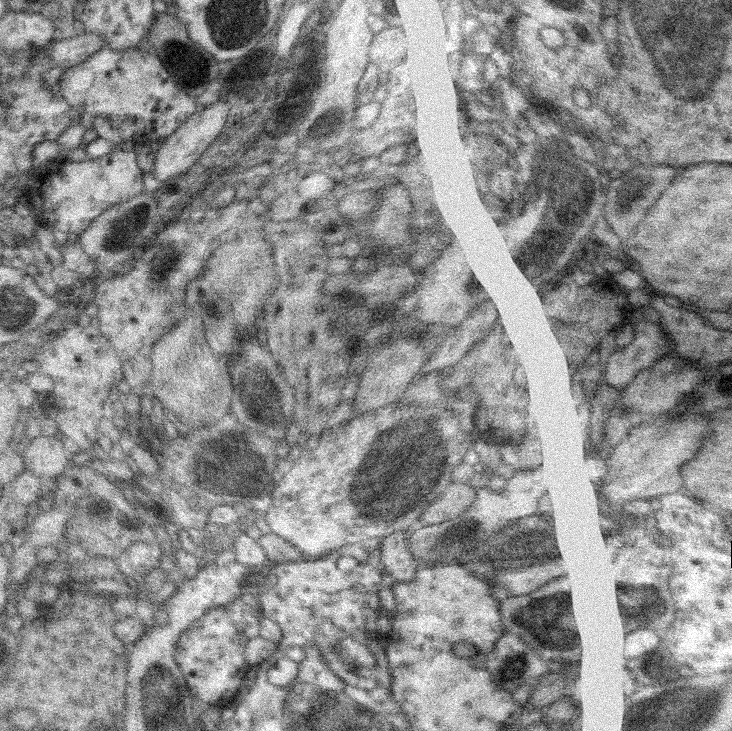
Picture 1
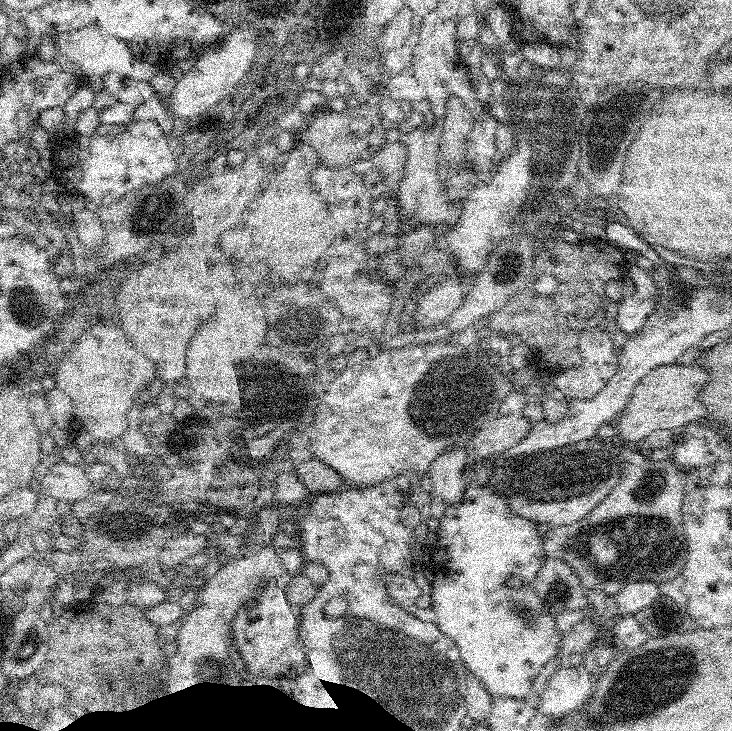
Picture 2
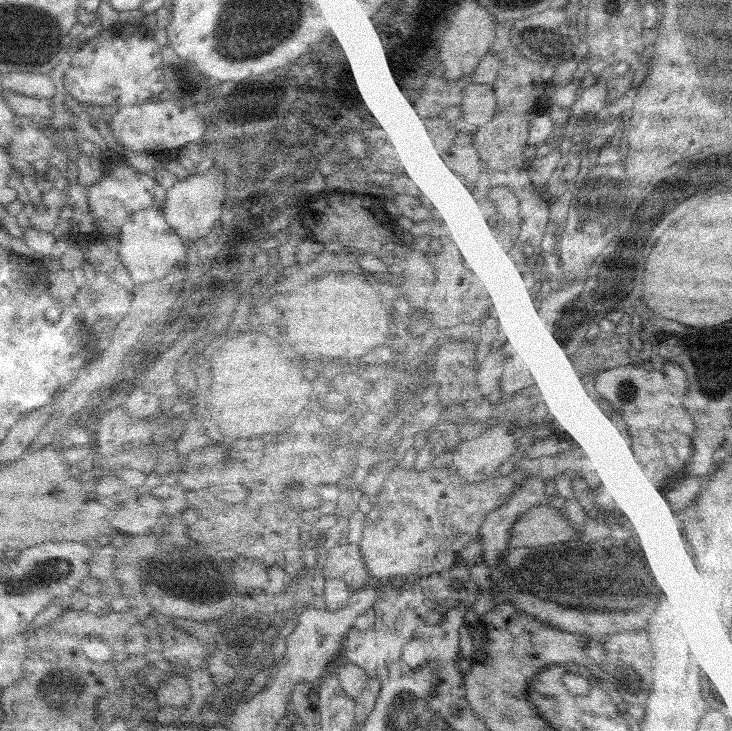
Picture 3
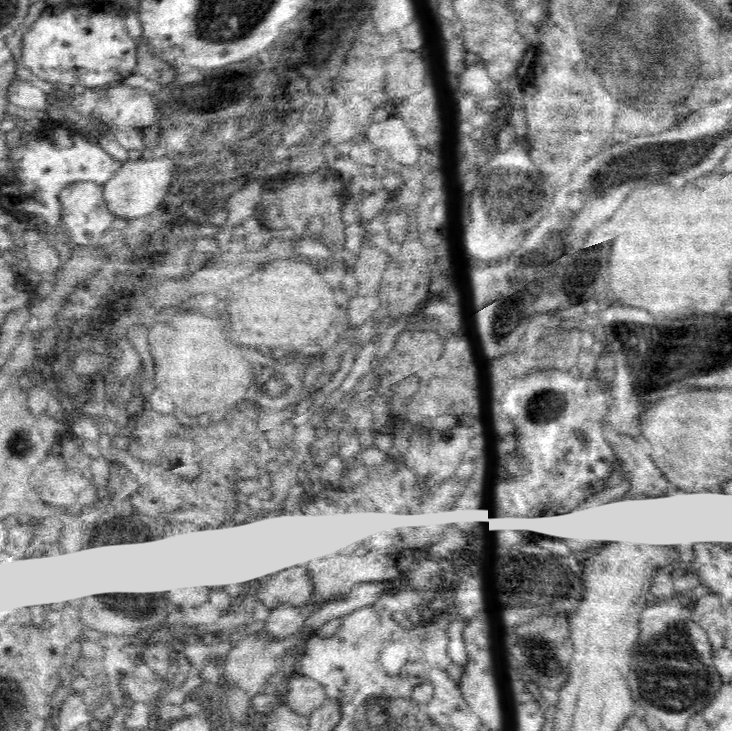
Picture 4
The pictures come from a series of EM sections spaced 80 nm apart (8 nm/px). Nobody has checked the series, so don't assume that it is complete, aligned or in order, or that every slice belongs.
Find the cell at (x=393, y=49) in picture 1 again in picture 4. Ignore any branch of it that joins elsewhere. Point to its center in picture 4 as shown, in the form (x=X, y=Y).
(x=405, y=75)

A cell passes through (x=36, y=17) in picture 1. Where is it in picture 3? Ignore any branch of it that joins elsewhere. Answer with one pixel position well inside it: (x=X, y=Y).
(x=40, y=86)

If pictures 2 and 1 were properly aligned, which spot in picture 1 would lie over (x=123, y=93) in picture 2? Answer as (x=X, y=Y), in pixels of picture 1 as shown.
(x=103, y=130)

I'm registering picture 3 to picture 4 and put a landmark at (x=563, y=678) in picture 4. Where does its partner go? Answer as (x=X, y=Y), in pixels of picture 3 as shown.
(x=644, y=687)

